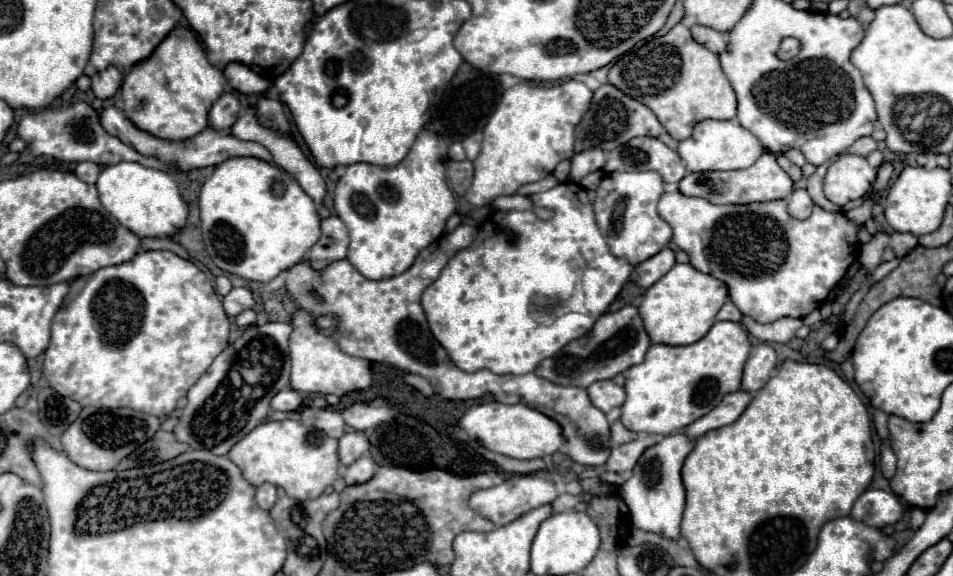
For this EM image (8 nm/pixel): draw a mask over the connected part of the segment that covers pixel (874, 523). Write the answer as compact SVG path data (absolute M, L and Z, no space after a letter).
M867 489L851 509L851 517L855 521L861 521L877 529L897 523L901 515L903 515L901 499L881 489Z

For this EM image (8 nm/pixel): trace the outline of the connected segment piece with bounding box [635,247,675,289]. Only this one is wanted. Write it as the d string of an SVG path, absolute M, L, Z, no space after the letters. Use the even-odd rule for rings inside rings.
M665 247L665 249L661 249L657 255L653 255L651 259L647 259L647 261L643 261L643 263L639 263L639 265L635 267L635 281L637 281L637 285L649 289L649 287L651 287L653 283L657 283L673 265L675 265L675 253L673 253L669 247Z

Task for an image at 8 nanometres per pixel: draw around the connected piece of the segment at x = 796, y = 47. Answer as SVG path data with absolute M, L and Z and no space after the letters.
M787 37L787 39L783 39L777 55L779 55L781 59L793 59L799 51L801 51L801 43L799 43L797 39L793 39L793 37Z

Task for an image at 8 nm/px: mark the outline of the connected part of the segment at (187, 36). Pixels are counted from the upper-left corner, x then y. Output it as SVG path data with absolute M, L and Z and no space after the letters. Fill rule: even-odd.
M175 27L149 59L127 73L119 93L123 113L135 127L159 139L187 141L207 129L207 113L223 93L223 87L225 77L211 67L197 35L191 29Z

